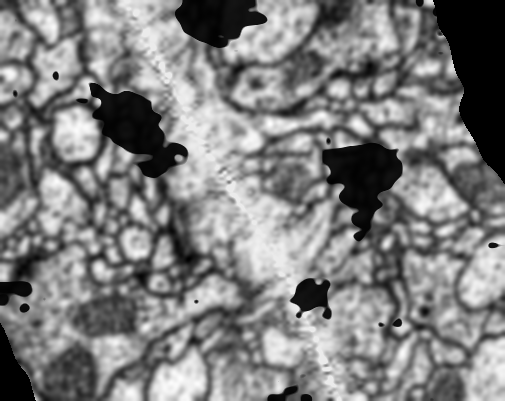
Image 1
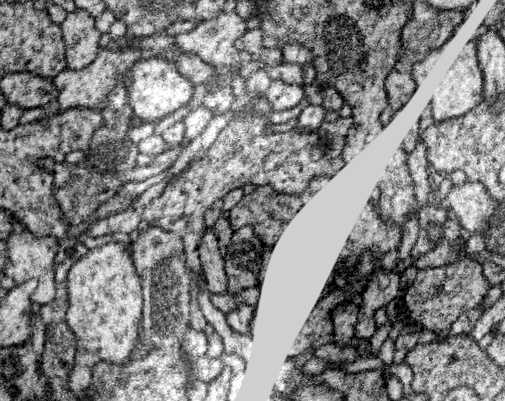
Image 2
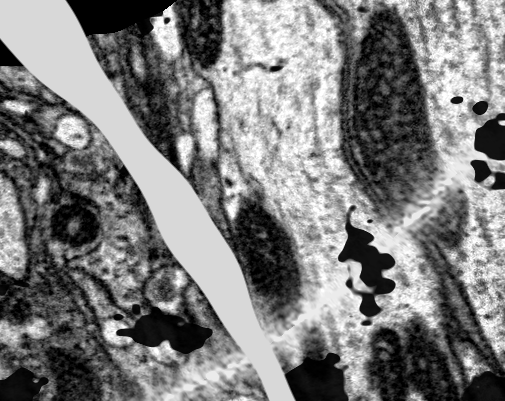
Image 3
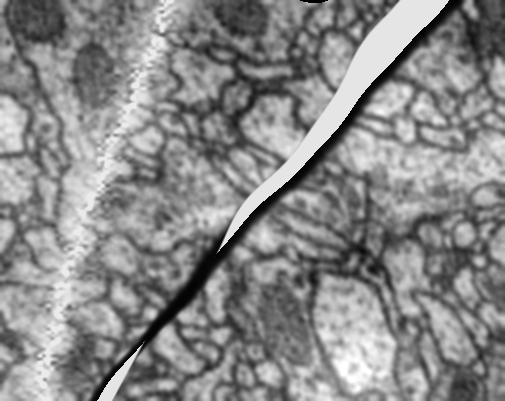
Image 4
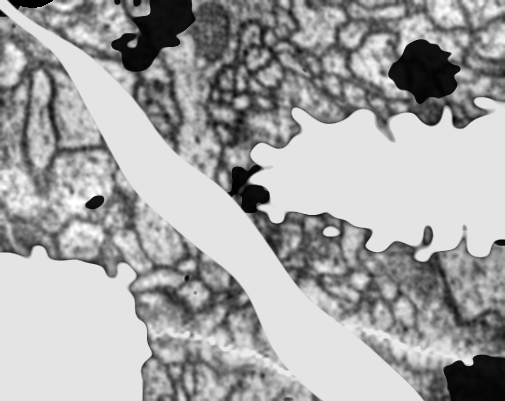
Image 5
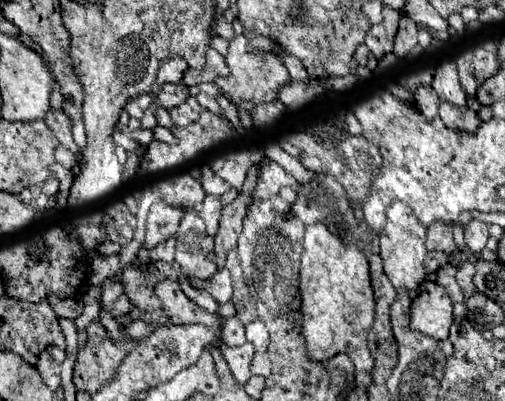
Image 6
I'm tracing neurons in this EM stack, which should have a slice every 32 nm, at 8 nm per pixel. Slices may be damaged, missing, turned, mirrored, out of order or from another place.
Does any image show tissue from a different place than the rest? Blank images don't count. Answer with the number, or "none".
3

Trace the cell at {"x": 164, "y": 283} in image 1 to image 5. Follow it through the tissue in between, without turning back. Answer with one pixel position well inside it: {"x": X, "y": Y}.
{"x": 225, "y": 80}

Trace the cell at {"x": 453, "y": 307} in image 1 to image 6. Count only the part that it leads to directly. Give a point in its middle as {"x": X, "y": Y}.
{"x": 7, "y": 324}

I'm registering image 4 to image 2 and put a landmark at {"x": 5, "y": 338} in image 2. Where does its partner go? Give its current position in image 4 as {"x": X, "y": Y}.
{"x": 465, "y": 357}

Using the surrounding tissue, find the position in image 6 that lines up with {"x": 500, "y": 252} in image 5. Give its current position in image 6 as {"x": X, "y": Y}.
{"x": 363, "y": 295}

